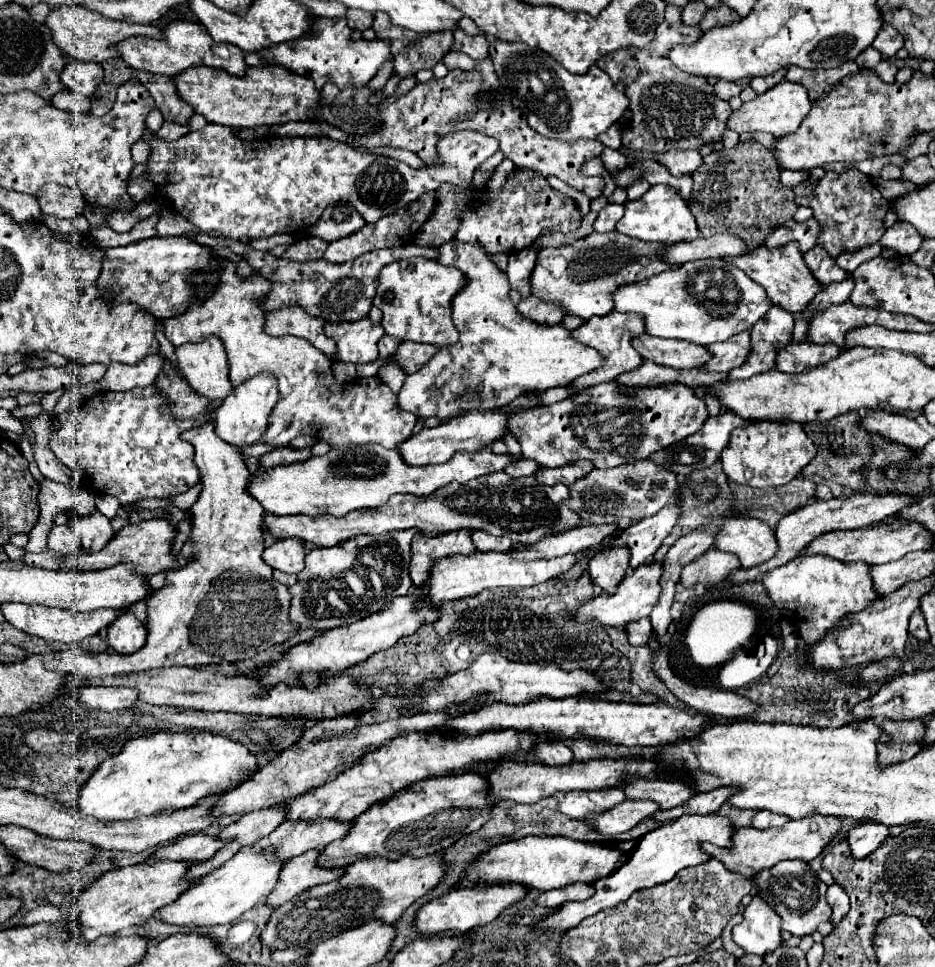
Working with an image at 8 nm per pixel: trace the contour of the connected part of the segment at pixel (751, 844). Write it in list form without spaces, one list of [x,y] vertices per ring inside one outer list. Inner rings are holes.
[[[812,815],[804,819],[790,819],[784,827],[772,827],[772,829],[754,829],[754,827],[740,827],[734,837],[734,847],[725,849],[716,845],[704,845],[704,851],[712,855],[714,859],[722,861],[728,869],[742,873],[744,877],[754,877],[758,871],[774,867],[778,861],[784,859],[804,859],[812,861],[816,859],[826,845],[838,835],[842,827],[842,821],[838,817],[824,817],[824,815]]]

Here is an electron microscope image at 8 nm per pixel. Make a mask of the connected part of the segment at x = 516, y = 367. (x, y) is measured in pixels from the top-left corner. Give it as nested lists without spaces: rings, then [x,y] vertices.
[[[448,241],[448,245],[440,247],[440,253],[442,255],[438,261],[442,265],[462,269],[464,275],[468,277],[468,285],[466,285],[466,289],[462,289],[462,293],[456,295],[454,309],[452,309],[452,319],[460,333],[460,339],[456,345],[440,349],[428,361],[428,365],[424,365],[424,369],[406,377],[406,381],[398,393],[400,409],[410,411],[420,419],[436,417],[444,423],[444,421],[448,421],[456,415],[468,413],[472,409],[480,409],[480,411],[500,409],[526,391],[544,391],[550,387],[568,385],[574,379],[578,379],[580,375],[586,375],[604,365],[604,357],[596,349],[578,343],[572,337],[572,333],[566,327],[562,327],[560,323],[558,325],[540,325],[532,319],[526,319],[516,309],[516,305],[512,303],[512,299],[508,295],[510,285],[508,285],[506,273],[502,273],[490,261],[488,253],[484,253],[482,249],[476,249],[476,245],[460,245],[458,241]]]

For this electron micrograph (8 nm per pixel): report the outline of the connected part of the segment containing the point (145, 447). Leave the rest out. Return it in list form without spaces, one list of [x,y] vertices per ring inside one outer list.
[[[156,385],[82,399],[54,419],[50,449],[60,463],[92,481],[90,491],[114,495],[120,505],[184,493],[200,483],[200,471],[194,463],[192,445],[180,435],[192,427],[202,427],[208,417],[176,419],[160,411],[166,401]]]

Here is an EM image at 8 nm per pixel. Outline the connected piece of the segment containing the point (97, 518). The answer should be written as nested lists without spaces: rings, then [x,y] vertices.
[[[92,513],[88,517],[76,517],[72,527],[82,535],[82,549],[86,553],[96,553],[114,537],[110,521],[102,513]]]

